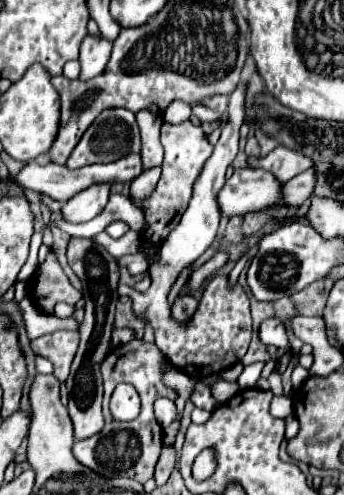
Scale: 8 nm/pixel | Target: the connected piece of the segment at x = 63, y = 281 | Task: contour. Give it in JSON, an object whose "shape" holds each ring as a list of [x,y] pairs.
{"shape":[[[50,250],[46,258],[40,276],[32,282],[32,298],[36,306],[44,310],[44,314],[52,314],[56,302],[74,305],[82,298],[82,292],[70,284],[70,280],[58,266],[58,259],[53,250]]]}

